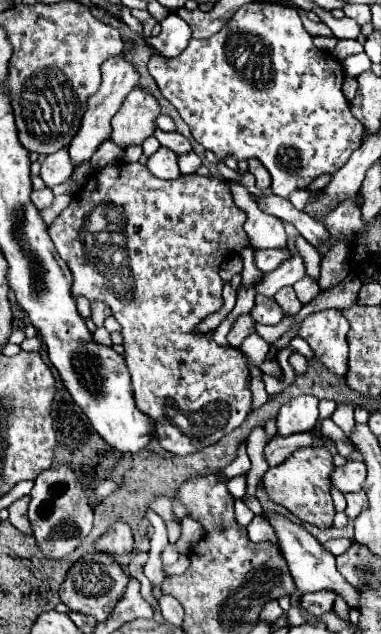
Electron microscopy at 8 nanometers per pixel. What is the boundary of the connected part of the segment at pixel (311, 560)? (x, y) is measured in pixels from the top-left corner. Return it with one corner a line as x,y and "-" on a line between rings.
270,511
270,513
262,513
268,523
274,527
276,539
280,549
284,551
284,557
288,559
288,569
292,571
292,577
296,579
296,587
298,591
304,595
306,591
322,591
322,589
332,589
336,593
340,593
346,603
350,607
356,607
356,589
348,587
348,583
344,583
344,577
336,571
336,563
334,563
334,555
330,551
326,551
322,547
322,543
302,525
302,523
294,523
288,517

